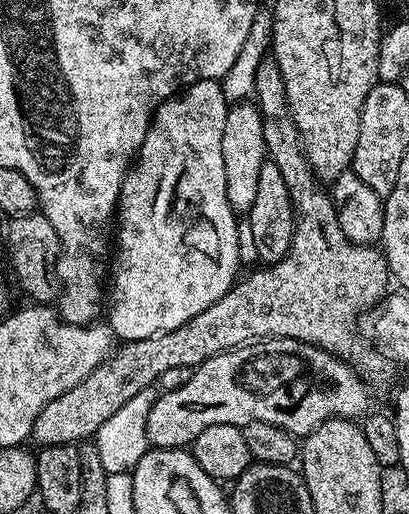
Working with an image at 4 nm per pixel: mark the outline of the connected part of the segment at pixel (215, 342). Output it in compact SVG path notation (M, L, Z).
M271 56L260 58L254 101L264 117L262 136L267 157L278 164L290 192L296 219L292 247L281 262L265 265L260 268L264 270L254 271L249 278L241 277L222 300L210 304L206 312L198 312L194 320L186 320L182 328L117 345L82 384L74 384L70 392L62 392L62 396L50 400L50 404L42 408L32 425L31 441L36 442L37 447L83 443L95 436L98 428L102 428L126 400L137 392L155 387L162 372L170 368L192 370L214 356L250 342L293 338L311 346L321 346L345 360L352 360L359 352L360 346L356 343L358 315L365 308L377 305L389 289L390 271L383 249L354 244L346 232L342 232L336 203L313 174L308 157L304 155L300 133L290 116L286 84L282 84L282 72Z

